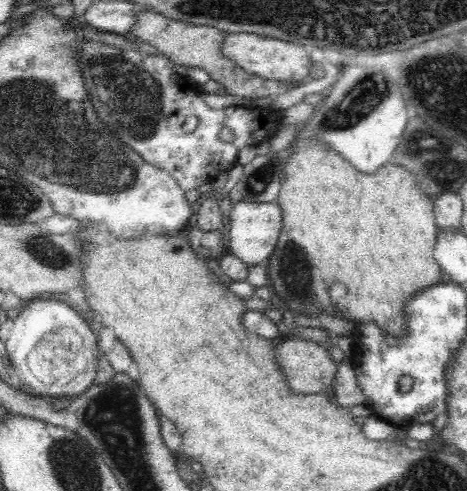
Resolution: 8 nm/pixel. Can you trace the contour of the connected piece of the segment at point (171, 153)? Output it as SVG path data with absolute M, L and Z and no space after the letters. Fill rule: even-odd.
M81 37L78 46L78 69L98 118L126 146L133 148L148 164L168 173L186 192L212 183L222 172L228 172L237 163L240 150L247 144L256 147L272 138L278 130L280 114L269 108L246 106L213 110L202 100L197 84L174 72L174 66L160 53L140 54L136 46L132 50L120 50L118 46L92 42L84 37ZM178 115L182 118L196 116L198 125L193 132L186 133L181 126L169 125L170 116ZM224 126L232 130L235 136L233 141L225 142L218 137Z

